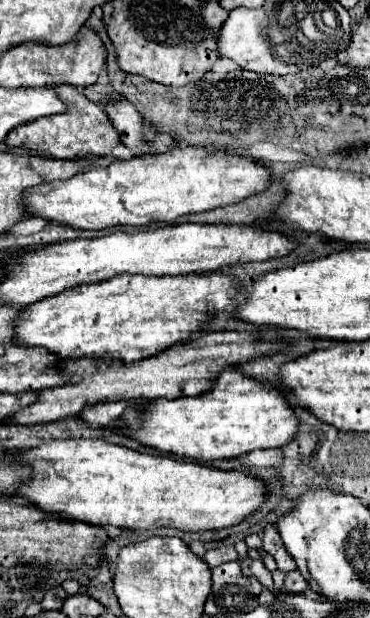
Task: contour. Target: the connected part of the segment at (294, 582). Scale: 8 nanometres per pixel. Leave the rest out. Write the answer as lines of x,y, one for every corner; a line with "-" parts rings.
292,570
286,574
286,582
284,582
284,590
290,594
300,594
308,588
308,582
304,580
304,576
298,570

